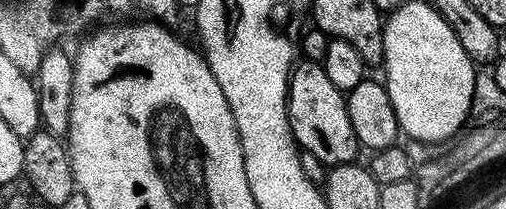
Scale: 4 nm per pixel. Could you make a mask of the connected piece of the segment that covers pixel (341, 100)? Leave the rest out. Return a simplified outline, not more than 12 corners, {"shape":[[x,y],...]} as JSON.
{"shape":[[320,62],[289,77],[289,124],[300,150],[326,168],[359,144],[346,92]]}

